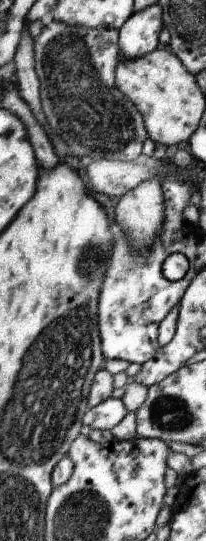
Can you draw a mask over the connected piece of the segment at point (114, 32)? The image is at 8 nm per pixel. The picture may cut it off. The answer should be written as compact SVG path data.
M53 20L36 38L35 48L44 113L51 122L51 130L69 142L72 150L75 150L73 154L79 158L90 156L114 161L132 161L141 155L143 141L149 140L144 116L115 85L115 68L120 56L118 29L72 27Z

